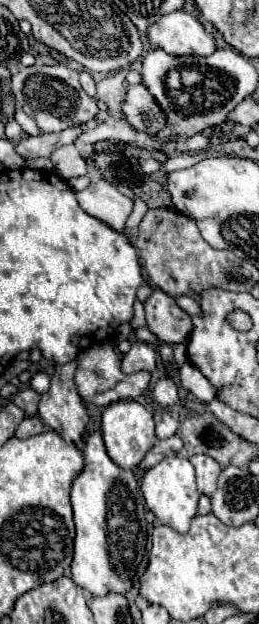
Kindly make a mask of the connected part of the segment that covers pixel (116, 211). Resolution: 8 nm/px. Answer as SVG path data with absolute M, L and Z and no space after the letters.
M103 179L91 183L83 191L77 191L77 201L87 213L107 221L107 225L119 231L125 229L125 221L133 209L133 201Z

